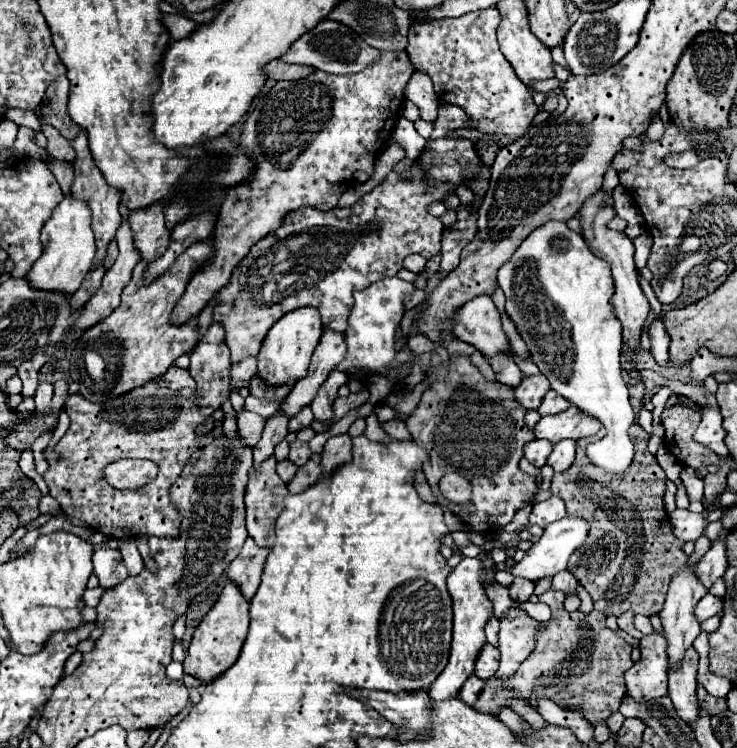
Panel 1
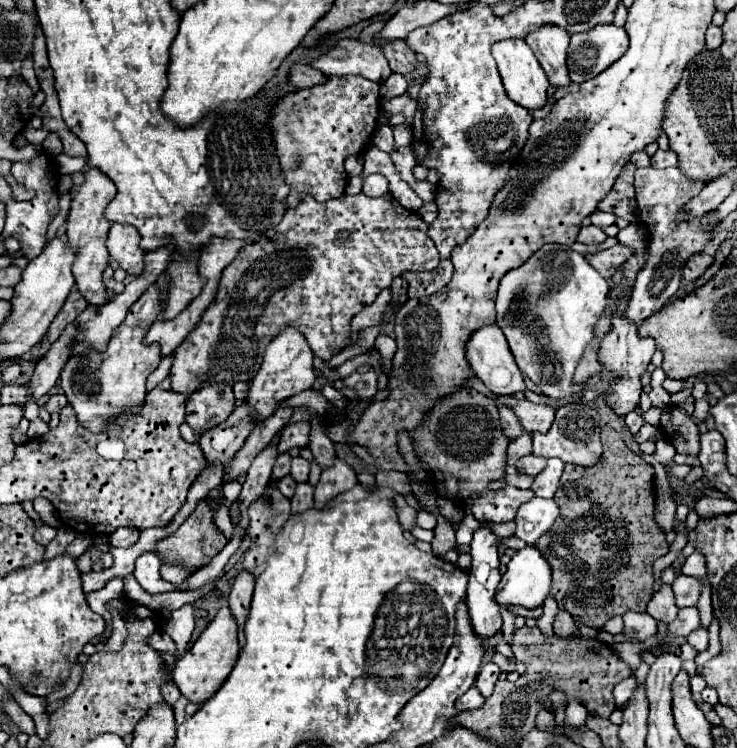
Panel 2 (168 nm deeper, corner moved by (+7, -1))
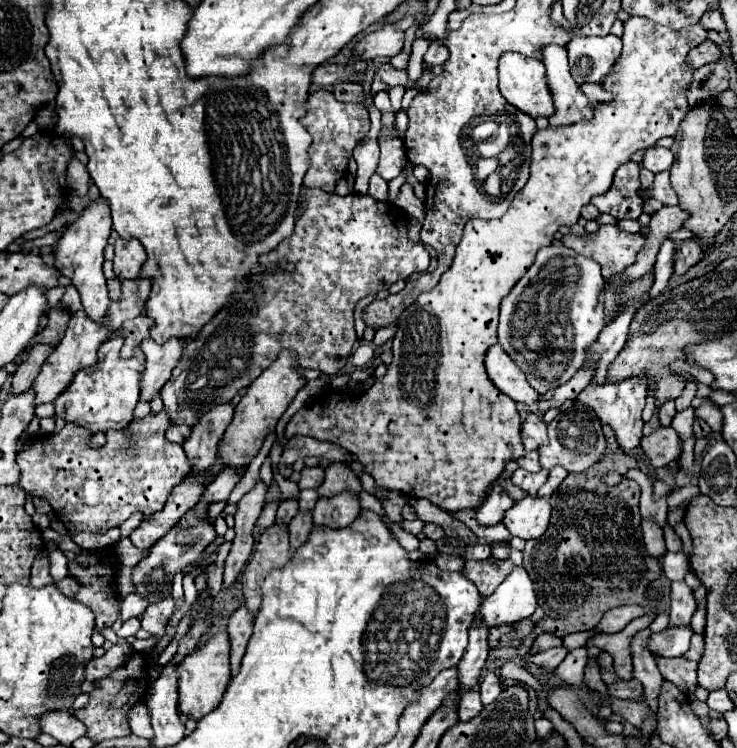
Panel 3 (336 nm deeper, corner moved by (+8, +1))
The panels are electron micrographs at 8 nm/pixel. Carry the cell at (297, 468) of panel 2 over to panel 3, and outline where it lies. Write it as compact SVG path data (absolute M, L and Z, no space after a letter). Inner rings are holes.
M304 468L300 474L300 490L306 488L318 488L324 482L324 468Z

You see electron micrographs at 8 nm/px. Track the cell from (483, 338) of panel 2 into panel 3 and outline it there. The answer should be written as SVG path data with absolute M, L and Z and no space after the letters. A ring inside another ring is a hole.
M500 344L492 346L486 354L486 372L494 386L518 404L532 406L538 402L538 392L528 384L524 372L508 358Z

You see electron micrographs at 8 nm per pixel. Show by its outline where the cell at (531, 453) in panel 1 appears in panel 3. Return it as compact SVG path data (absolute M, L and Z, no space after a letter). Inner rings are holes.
M518 468L516 472L514 472L514 476L512 476L512 482L518 486L518 488L522 488L528 496L532 496L532 498L538 498L538 490L540 490L540 486L546 482L546 478L548 478L548 470L540 470L540 472L526 472L526 470L522 470L522 468Z

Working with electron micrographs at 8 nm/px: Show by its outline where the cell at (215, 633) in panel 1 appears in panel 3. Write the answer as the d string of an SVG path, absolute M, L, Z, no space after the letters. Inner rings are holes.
M218 632L214 638L208 640L206 646L202 646L198 652L190 654L180 666L180 682L178 682L178 710L180 714L200 720L204 714L212 712L218 704L220 698L224 696L224 690L230 682L230 642L226 632Z

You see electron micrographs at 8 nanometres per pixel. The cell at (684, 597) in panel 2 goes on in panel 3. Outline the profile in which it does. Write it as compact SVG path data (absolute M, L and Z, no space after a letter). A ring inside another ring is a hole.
M672 582L670 592L670 628L690 626L690 618L696 612L696 600L686 582Z

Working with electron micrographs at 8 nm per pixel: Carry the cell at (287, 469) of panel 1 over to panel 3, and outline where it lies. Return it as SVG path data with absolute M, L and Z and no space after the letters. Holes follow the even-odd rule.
M284 500L284 502L280 502L280 506L278 506L276 520L282 520L282 524L288 526L290 518L294 518L296 514L298 514L298 502L296 502L296 500Z

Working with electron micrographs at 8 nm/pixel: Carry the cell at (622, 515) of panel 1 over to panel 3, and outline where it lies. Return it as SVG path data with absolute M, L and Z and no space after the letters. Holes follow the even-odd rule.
M610 446L604 458L596 462L596 466L580 474L568 474L566 480L560 484L560 488L550 496L550 506L552 506L550 526L540 540L528 540L524 548L524 570L528 570L528 576L532 578L532 582L536 582L536 592L540 592L538 606L544 608L544 618L536 622L532 634L522 638L522 644L518 648L520 656L528 654L532 642L542 632L562 638L572 632L592 630L600 622L606 610L614 606L646 602L648 584L658 580L660 576L660 562L646 554L646 548L642 542L640 512L638 512L638 500L640 500L638 484L628 478L622 478L618 486L602 484L602 476L608 470L618 470L620 474L624 474L630 468L638 468L636 458L622 454L618 446L616 448Z

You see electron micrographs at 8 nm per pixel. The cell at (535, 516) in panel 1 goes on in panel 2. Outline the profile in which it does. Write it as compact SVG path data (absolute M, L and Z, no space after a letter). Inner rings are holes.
M531 498L529 502L525 502L517 516L517 532L515 536L525 540L527 544L537 542L545 532L549 532L549 528L553 526L555 518L559 516L559 506L555 500L545 500L545 498Z

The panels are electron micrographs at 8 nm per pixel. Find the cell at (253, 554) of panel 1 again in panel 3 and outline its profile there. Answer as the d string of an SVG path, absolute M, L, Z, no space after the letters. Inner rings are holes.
M240 606L240 610L232 614L228 624L228 636L230 636L230 668L232 676L236 676L240 670L240 660L252 636L252 616L248 614L246 606Z

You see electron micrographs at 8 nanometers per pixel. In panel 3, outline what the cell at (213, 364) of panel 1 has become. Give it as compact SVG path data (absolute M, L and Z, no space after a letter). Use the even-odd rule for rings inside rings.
M220 404L204 414L198 426L192 428L192 434L182 444L192 464L190 474L208 474L208 470L212 470L212 462L218 456L218 442L222 440L222 434L230 424L232 414L232 404Z

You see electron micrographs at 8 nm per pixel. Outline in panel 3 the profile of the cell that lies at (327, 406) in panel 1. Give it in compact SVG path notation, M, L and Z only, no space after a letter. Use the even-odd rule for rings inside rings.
M334 462L326 468L326 480L318 488L318 498L342 494L344 490L352 490L354 494L360 494L360 480L356 478L356 474L348 466Z

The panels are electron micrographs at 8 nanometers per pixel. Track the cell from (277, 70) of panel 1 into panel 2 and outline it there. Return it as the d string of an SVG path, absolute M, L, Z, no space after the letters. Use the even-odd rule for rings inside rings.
M293 64L291 70L289 70L289 82L295 86L295 88L309 88L309 86L315 86L315 84L321 84L325 82L327 76L311 66L305 66L305 64Z

